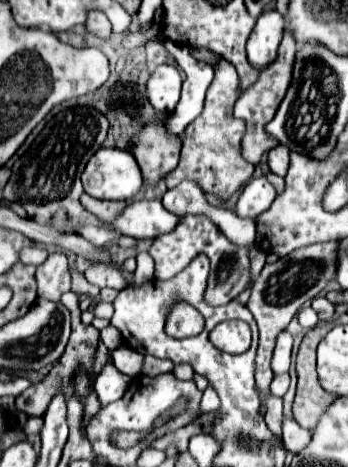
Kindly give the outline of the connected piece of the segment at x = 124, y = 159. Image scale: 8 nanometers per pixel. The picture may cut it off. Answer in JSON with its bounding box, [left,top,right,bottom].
[83,149,143,201]

